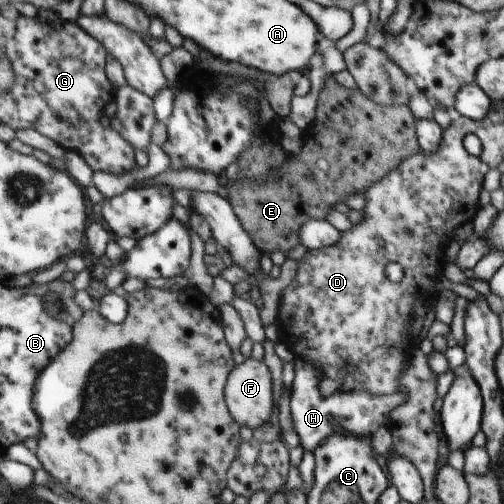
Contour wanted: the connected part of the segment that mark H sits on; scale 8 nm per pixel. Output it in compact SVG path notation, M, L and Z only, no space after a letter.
M301 357L293 360L294 377L290 386L290 416L292 418L293 430L298 435L298 444L302 450L313 452L321 441L334 431L335 427L341 425L346 433L350 435L371 435L381 425L387 422L389 411L404 401L406 395L395 391L388 395L369 396L365 389L352 391L340 391L337 389L329 396L319 394L319 382L323 376L319 374L320 368L307 362Z

